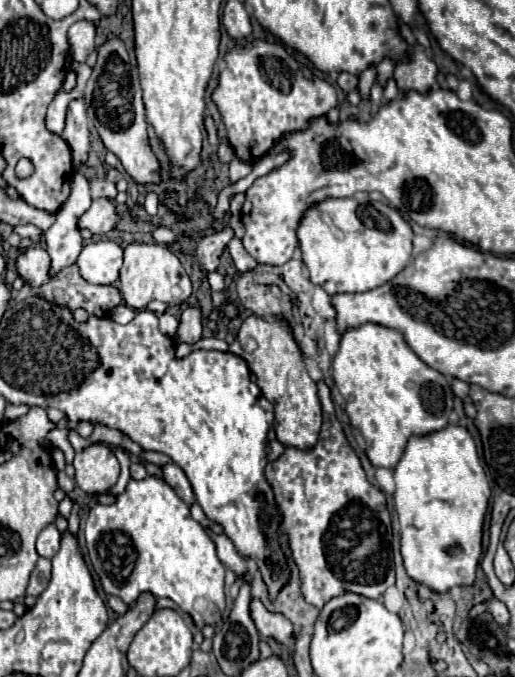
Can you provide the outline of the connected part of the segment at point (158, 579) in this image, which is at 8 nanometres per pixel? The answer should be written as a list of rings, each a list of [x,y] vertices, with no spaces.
[[[162,478],[130,480],[124,494],[112,506],[90,508],[84,528],[88,558],[100,578],[102,590],[134,606],[138,596],[150,592],[156,598],[170,598],[192,616],[200,630],[224,614],[224,566],[216,556],[214,542],[206,530],[192,520],[188,504],[166,486]]]

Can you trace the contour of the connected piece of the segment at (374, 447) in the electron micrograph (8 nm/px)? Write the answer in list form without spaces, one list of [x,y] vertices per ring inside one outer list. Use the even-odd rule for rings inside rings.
[[[362,324],[348,328],[340,336],[338,352],[332,360],[334,384],[346,400],[346,414],[366,440],[366,454],[374,466],[394,468],[410,436],[428,434],[448,424],[452,412],[452,390],[448,380],[426,366],[406,344],[402,332]]]

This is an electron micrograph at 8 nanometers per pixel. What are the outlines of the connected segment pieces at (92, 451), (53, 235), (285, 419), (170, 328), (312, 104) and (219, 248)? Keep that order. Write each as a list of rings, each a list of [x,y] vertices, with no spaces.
[[[94,444],[74,458],[76,484],[86,494],[110,492],[120,476],[120,464],[116,456],[104,444]]]
[[[76,174],[72,180],[70,198],[56,212],[56,222],[44,232],[46,250],[52,258],[50,274],[56,274],[58,270],[72,266],[78,254],[82,252],[82,236],[76,226],[76,220],[90,208],[90,204],[92,200],[88,190],[88,180]]]
[[[248,316],[238,330],[237,338],[229,345],[229,351],[246,360],[256,374],[256,384],[274,406],[274,430],[276,438],[284,446],[310,448],[318,440],[322,426],[322,406],[314,380],[308,376],[302,350],[292,334],[292,326],[284,316],[262,318]]]
[[[164,313],[160,316],[160,332],[166,336],[174,336],[176,334],[176,318]]]
[[[254,40],[246,46],[236,44],[224,58],[226,66],[220,72],[220,80],[218,80],[218,88],[212,92],[212,100],[216,102],[220,114],[222,114],[222,122],[226,126],[228,132],[228,142],[234,148],[234,152],[254,164],[258,162],[268,150],[270,146],[288,132],[294,130],[302,130],[308,126],[308,122],[316,116],[324,116],[328,114],[336,104],[338,104],[338,94],[336,88],[326,82],[324,78],[312,76],[308,72],[308,68],[298,62],[280,42],[264,42],[264,40]]]
[[[230,228],[202,238],[196,246],[196,262],[208,272],[215,271],[220,264],[220,256],[222,256],[226,244],[232,238],[234,238],[234,232]]]

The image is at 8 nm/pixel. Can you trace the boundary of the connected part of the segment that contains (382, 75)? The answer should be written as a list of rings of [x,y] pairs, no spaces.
[[[384,58],[378,66],[376,66],[376,72],[378,72],[378,80],[382,84],[386,84],[386,80],[392,76],[394,72],[394,60],[392,58]]]

